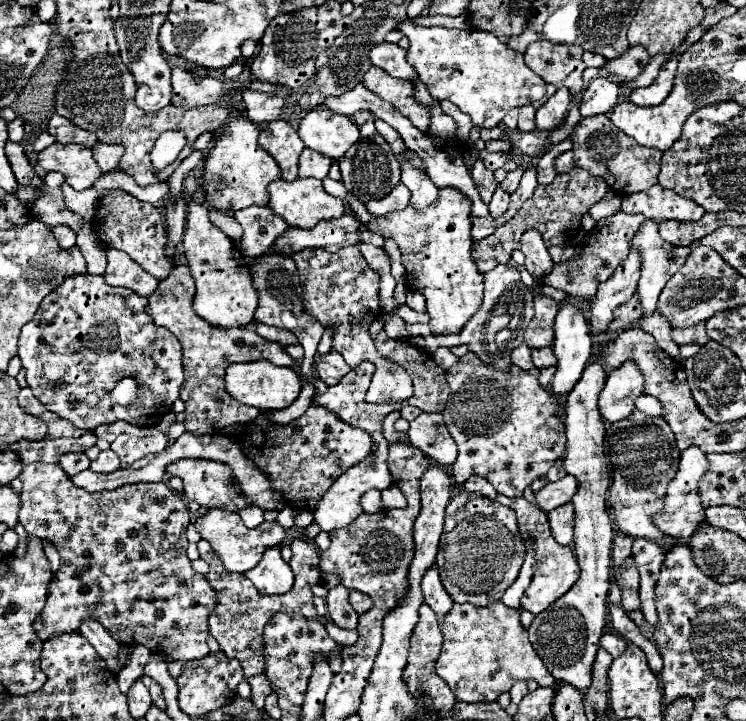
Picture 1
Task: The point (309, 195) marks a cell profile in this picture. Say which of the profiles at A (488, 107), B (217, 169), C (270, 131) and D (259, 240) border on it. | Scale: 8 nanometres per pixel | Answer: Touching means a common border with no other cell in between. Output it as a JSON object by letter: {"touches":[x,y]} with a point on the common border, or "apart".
{"A":"apart","B":{"touches":[267,190]},"C":{"touches":[289,181]},"D":{"touches":[277,216]}}

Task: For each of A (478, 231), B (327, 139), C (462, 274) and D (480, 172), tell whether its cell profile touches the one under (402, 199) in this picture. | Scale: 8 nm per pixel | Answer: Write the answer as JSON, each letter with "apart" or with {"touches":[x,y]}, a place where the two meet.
{"A":"apart","B":"apart","C":{"touches":[393,211]},"D":"apart"}

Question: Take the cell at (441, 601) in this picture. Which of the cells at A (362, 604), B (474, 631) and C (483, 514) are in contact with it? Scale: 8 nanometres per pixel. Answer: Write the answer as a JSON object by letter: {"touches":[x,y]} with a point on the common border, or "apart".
{"A":"apart","B":{"touches":[447,613]},"C":{"touches":[443,584]}}

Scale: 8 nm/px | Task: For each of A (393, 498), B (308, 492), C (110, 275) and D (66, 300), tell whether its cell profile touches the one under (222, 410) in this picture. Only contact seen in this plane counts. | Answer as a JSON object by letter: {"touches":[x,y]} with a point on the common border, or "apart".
{"A":"apart","B":{"touches":[253,420]},"C":{"touches":[155,289]},"D":{"touches":[174,336]}}

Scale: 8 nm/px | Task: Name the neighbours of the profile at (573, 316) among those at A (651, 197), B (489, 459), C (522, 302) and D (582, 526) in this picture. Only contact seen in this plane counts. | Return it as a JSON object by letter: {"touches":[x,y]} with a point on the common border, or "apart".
{"A":"apart","B":{"touches":[558,397]},"C":"apart","D":{"touches":[575,384]}}

